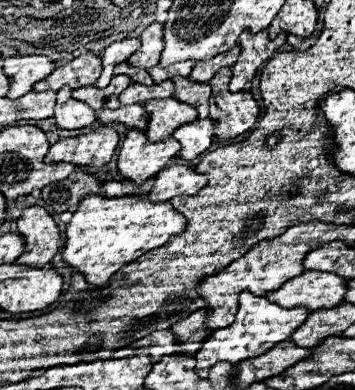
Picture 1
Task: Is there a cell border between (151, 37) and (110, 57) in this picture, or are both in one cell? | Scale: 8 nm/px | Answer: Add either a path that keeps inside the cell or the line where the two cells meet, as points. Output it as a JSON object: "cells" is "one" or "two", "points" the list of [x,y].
{"cells":"two","points":[[127,62],[139,50],[139,47],[141,47],[141,42],[139,38]]}

